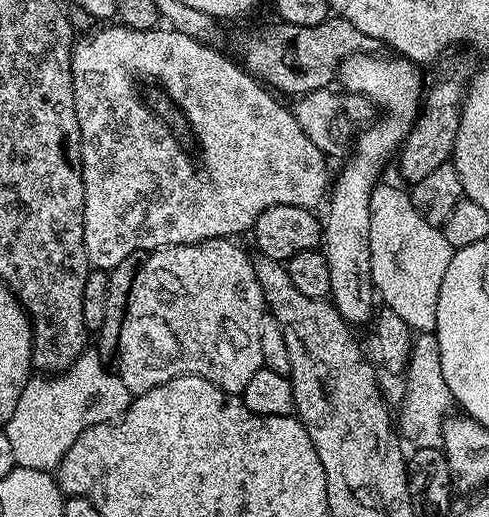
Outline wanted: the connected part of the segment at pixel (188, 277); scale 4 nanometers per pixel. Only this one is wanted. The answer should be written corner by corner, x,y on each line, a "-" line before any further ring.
228,238
208,239
202,243
184,243
178,247
163,247
144,256
141,268
137,271
133,282
133,292
129,294
129,303
125,306
125,316
115,356
116,374
121,376
123,385
127,385
130,396
142,395
143,392
155,389
180,375
198,375
231,395
240,396
241,392
247,389
247,381
251,381
251,377
255,377
255,373
263,365
263,353
259,350
259,325
261,318
267,314
267,308
263,289
255,277
251,255
233,243
236,242
230,241

